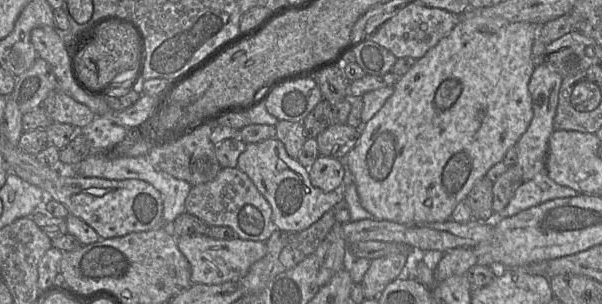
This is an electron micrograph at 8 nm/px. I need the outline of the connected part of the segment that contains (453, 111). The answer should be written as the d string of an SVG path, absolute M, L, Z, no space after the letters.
M473 17L458 21L451 32L442 38L427 53L416 60L407 73L397 78L393 94L381 109L360 129L355 146L347 153L346 161L353 176L361 206L372 218L378 221L391 221L399 224L445 222L457 204L466 199L477 181L485 177L488 170L503 161L507 150L514 146L527 130L533 117L532 100L528 83L534 65L531 60L532 46L538 37L538 27L528 22L507 22L499 18Z

